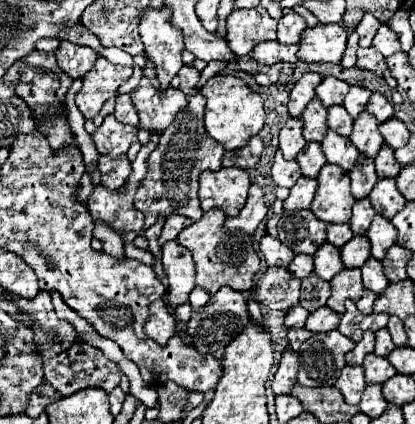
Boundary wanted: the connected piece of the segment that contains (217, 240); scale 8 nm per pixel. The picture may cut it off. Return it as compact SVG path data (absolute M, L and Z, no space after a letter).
M215 207L209 213L203 213L199 221L185 227L177 243L193 253L195 259L195 283L213 295L221 287L231 287L235 291L249 291L253 287L253 277L259 271L259 255L253 249L251 235L245 235L243 231L225 231L225 213Z

